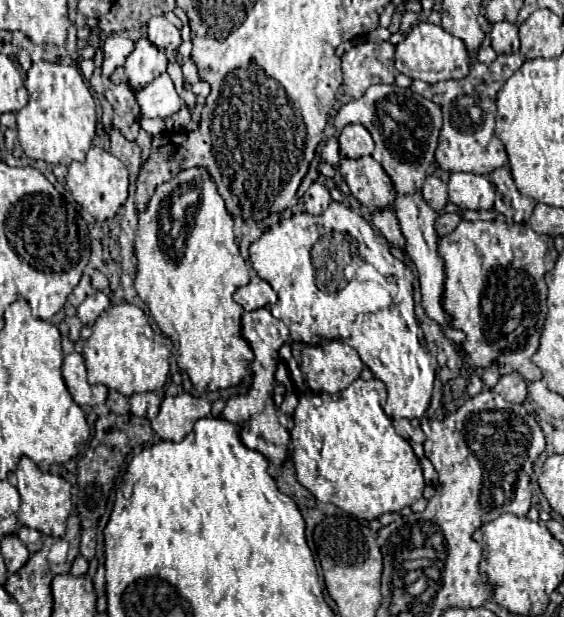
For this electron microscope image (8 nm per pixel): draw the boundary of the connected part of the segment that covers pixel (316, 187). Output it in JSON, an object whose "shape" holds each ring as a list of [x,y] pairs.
{"shape":[[[312,183],[310,189],[304,193],[304,209],[310,215],[320,215],[324,213],[324,209],[330,205],[330,193],[324,185],[320,183]]]}

